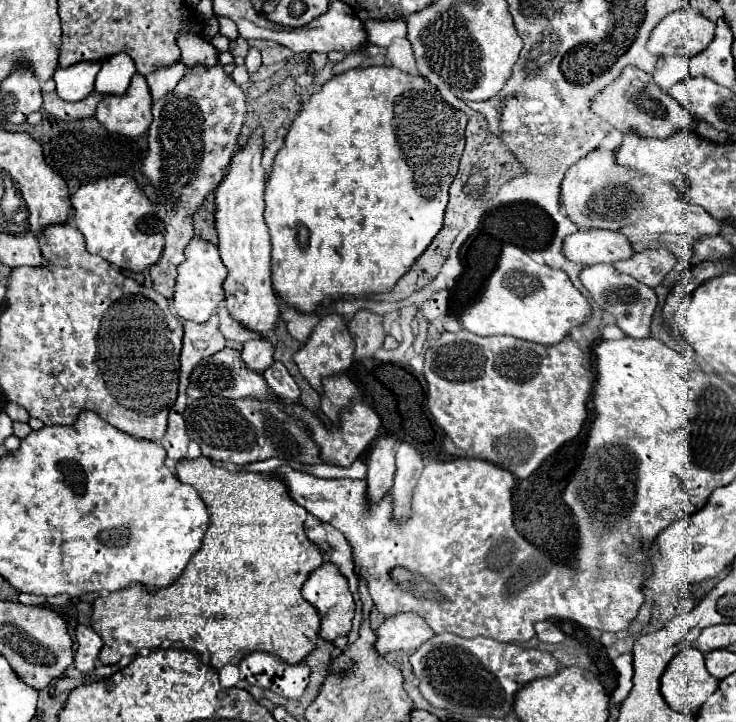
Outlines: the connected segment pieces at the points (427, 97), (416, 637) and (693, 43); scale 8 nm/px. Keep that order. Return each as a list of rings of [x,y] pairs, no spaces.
[[[368,66],[346,70],[322,84],[318,92],[314,92],[306,102],[302,102],[302,110],[290,124],[284,144],[274,158],[272,174],[264,192],[264,220],[272,236],[272,282],[280,298],[300,312],[314,312],[322,300],[334,300],[344,294],[362,296],[390,290],[394,282],[410,270],[412,262],[426,250],[426,246],[442,228],[442,216],[448,204],[448,188],[458,172],[458,160],[464,150],[464,130],[464,112],[454,110],[448,102],[444,102],[440,92],[432,88],[428,80],[424,80],[422,76],[412,76],[392,66]]]
[[[396,614],[392,618],[386,618],[378,626],[374,650],[378,652],[378,656],[384,658],[390,652],[416,650],[432,636],[434,636],[434,632],[430,630],[430,626],[424,620],[420,620],[420,616]]]
[[[692,8],[668,14],[650,34],[648,50],[656,56],[694,56],[714,38],[716,24]]]

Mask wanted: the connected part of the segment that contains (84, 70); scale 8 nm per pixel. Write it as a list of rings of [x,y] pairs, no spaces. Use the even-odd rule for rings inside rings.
[[[76,62],[74,66],[66,66],[54,72],[56,94],[66,102],[80,102],[94,90],[94,78],[100,70],[102,62]]]

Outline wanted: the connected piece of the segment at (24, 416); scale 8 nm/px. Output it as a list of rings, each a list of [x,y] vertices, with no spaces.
[[[8,404],[6,406],[6,414],[12,418],[12,420],[16,420],[16,422],[28,422],[28,412],[22,408],[22,406],[18,406],[18,404]]]

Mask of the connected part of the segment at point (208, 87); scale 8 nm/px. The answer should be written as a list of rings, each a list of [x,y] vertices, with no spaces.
[[[220,64],[190,68],[172,92],[152,104],[152,126],[148,130],[148,158],[142,172],[156,186],[166,220],[166,244],[160,260],[150,268],[152,286],[164,298],[172,298],[176,268],[184,262],[184,248],[194,236],[192,214],[204,198],[218,188],[232,154],[238,148],[238,134],[244,122],[246,94],[238,88]]]

